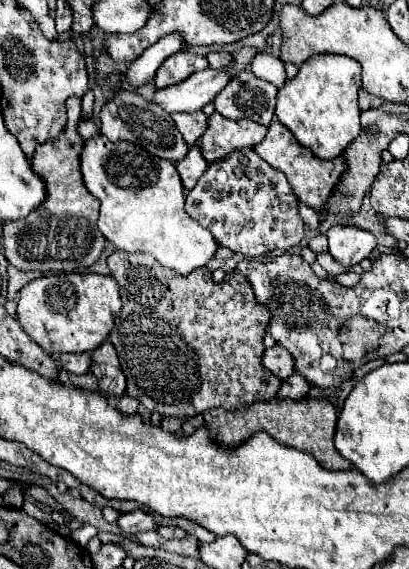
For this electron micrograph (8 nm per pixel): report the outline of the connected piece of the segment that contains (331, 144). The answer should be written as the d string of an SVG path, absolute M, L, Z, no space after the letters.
M318 54L306 60L296 78L278 90L276 118L318 158L334 158L360 134L360 64L340 54Z

